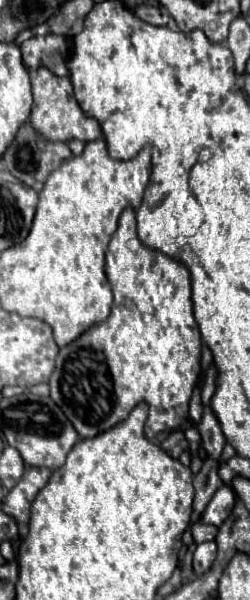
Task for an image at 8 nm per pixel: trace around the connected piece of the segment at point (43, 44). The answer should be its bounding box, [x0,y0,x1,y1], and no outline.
[21,35,69,77]

